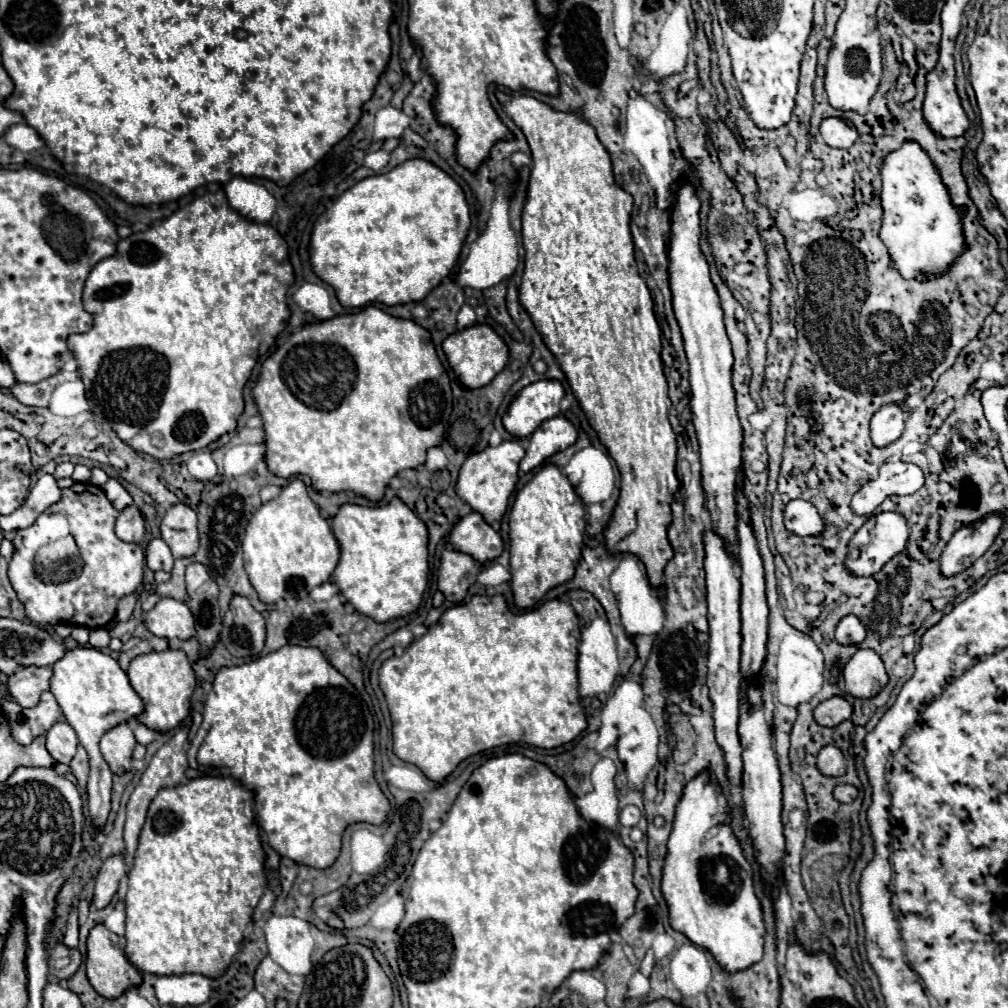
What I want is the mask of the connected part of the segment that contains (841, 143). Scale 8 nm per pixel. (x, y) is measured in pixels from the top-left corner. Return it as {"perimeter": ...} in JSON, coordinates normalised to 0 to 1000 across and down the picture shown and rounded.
{"perimeter":[[[817,117],[813,123],[813,133],[825,147],[843,147],[851,137],[847,123],[835,117]]]}

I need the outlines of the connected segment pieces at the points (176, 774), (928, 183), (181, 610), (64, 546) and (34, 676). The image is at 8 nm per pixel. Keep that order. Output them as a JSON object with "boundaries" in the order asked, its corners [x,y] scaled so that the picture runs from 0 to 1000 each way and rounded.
{"boundaries":[[[[187,720],[179,722],[149,754],[147,762],[143,764],[137,780],[133,782],[129,794],[127,794],[127,800],[125,800],[125,817],[123,817],[123,835],[125,835],[125,857],[127,861],[131,861],[133,857],[133,847],[135,847],[135,841],[137,841],[137,829],[139,829],[139,823],[143,819],[143,813],[145,813],[145,806],[147,806],[147,800],[151,796],[151,792],[157,788],[159,782],[163,780],[175,780],[179,776],[179,772],[183,770],[183,764],[187,762],[187,754],[185,754],[185,744],[183,744],[183,738],[185,738],[185,730],[187,730]]],[[[897,141],[893,149],[877,159],[873,196],[877,206],[873,236],[883,248],[885,264],[897,276],[929,274],[956,248],[952,230],[952,210],[956,206],[944,204],[929,167],[909,141]]],[[[159,593],[159,597],[143,609],[145,623],[157,633],[185,635],[192,629],[192,611],[187,601],[173,593]]],[[[75,478],[71,484],[62,486],[62,496],[44,506],[36,518],[28,524],[16,526],[14,532],[14,552],[8,563],[8,573],[12,577],[18,595],[26,601],[26,613],[34,619],[56,619],[63,617],[69,621],[101,623],[109,619],[115,611],[115,601],[123,591],[135,587],[141,579],[143,546],[139,540],[121,538],[113,530],[117,506],[109,500],[105,490],[93,480]]],[[[18,663],[8,673],[8,690],[24,702],[34,702],[40,696],[40,688],[50,685],[52,663]]]]}

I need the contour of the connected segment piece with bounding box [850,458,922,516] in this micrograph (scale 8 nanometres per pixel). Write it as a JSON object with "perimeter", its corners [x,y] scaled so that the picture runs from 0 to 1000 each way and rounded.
{"perimeter":[[[885,454],[873,462],[873,470],[869,476],[859,478],[849,488],[843,504],[851,512],[863,512],[875,500],[877,494],[885,490],[907,490],[913,482],[915,482],[915,466],[909,460]]]}

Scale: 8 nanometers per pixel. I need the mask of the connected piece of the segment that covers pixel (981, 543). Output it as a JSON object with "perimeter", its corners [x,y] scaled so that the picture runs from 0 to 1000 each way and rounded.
{"perimeter":[[[980,510],[970,518],[964,518],[946,528],[933,552],[933,563],[937,571],[946,571],[956,563],[962,563],[994,528],[998,514]]]}

